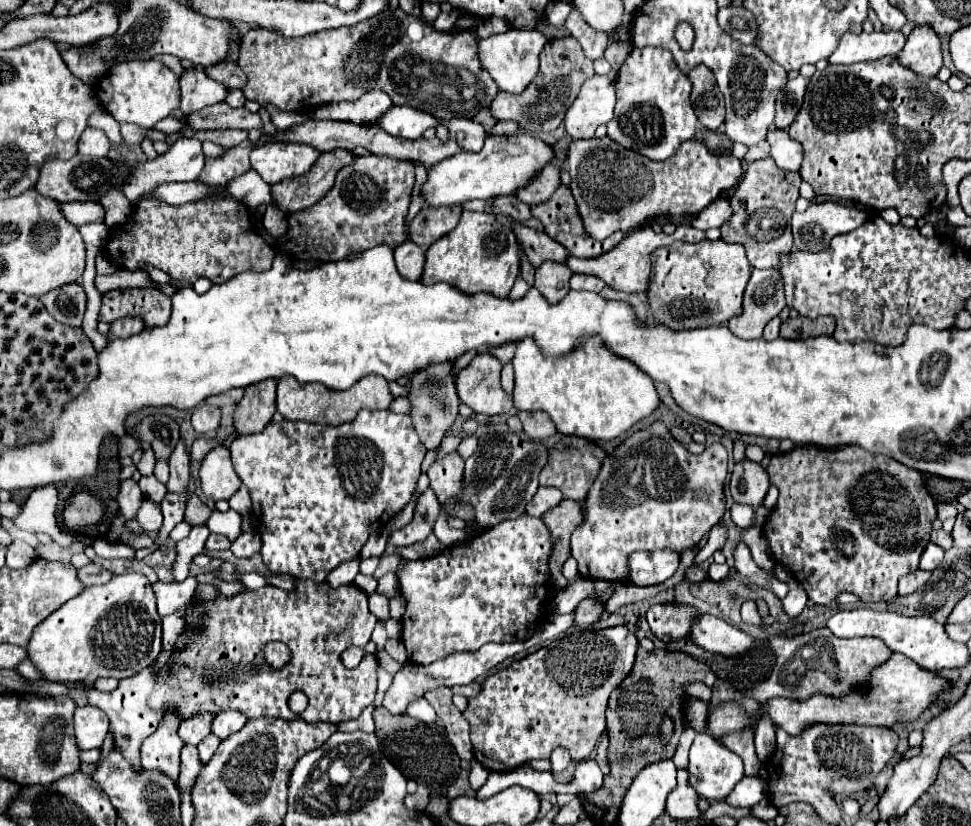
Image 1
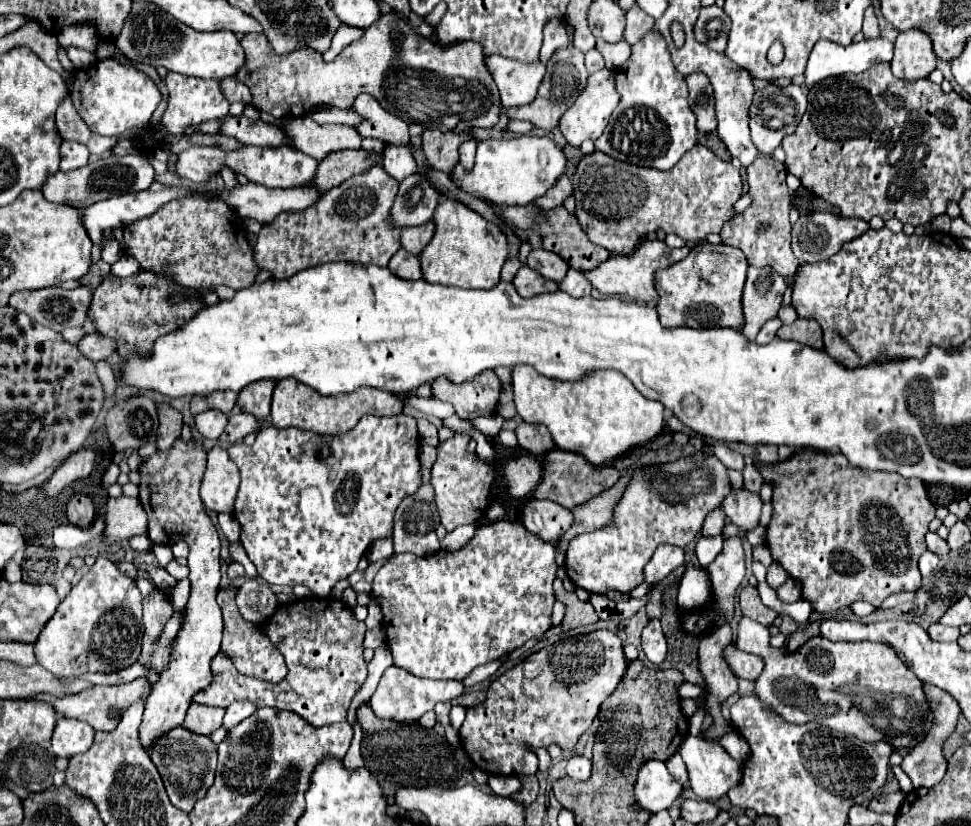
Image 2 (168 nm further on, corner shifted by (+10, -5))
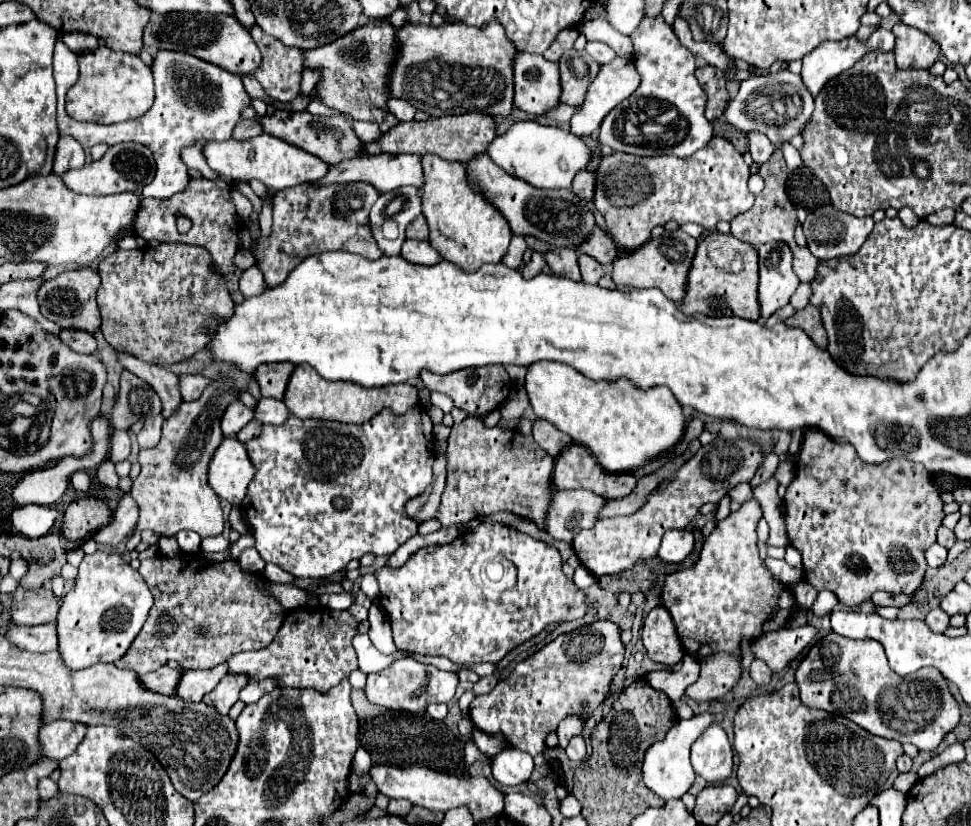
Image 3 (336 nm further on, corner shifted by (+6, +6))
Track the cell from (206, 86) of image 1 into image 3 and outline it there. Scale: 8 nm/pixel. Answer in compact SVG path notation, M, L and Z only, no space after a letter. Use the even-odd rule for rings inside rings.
M57 41L55 55L53 55L53 71L55 71L55 83L57 83L59 133L79 139L79 143L85 149L97 143L117 145L123 141L135 141L135 143L147 145L153 151L159 171L153 183L141 191L145 197L169 197L185 189L189 183L189 175L187 175L185 163L179 157L179 149L191 145L197 139L215 139L215 141L229 139L235 123L239 121L241 109L245 109L251 101L251 97L243 89L239 75L233 75L217 65L211 65L187 53L157 51L155 61L151 65L151 71L155 77L155 103L143 117L127 121L127 123L115 123L115 125L75 121L73 117L65 113L67 111L65 95L77 81L77 69L79 69L77 55L63 41Z

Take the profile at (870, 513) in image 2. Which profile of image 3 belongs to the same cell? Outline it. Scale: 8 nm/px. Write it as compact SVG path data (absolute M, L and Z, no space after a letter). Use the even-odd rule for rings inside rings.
M809 429L805 431L803 437L803 445L801 451L797 455L797 473L795 479L789 483L787 493L785 493L785 523L787 523L787 537L789 537L789 545L795 547L801 555L803 555L803 567L805 567L805 581L809 585L813 585L817 591L821 589L829 589L831 593L835 593L835 597L839 599L841 605L845 607L855 607L861 601L869 599L875 591L891 591L891 593L909 593L913 595L925 577L925 569L927 569L927 561L925 561L925 549L929 545L935 543L935 531L943 521L943 501L941 501L941 493L935 489L935 485L929 479L927 469L923 469L923 465L909 461L905 457L899 459L891 459L887 463L881 465L867 465L863 463L857 453L855 447L851 447L849 443L837 443L831 437L827 437L825 433L817 431L817 429Z

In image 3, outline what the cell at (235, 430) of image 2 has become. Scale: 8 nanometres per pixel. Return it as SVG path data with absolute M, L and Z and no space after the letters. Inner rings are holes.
M261 397L257 401L257 407L253 409L255 419L263 425L281 425L289 417L289 409L283 405L283 401L277 399L265 399Z

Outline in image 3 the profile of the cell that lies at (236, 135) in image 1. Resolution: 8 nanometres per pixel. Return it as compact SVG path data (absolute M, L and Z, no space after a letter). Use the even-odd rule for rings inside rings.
M239 119L233 129L233 139L251 139L261 133L263 133L263 129L255 119Z

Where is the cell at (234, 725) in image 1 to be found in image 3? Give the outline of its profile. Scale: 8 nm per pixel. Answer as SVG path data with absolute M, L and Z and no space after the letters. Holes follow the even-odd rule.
M263 679L263 681L255 681L255 683L247 683L241 693L239 693L239 701L243 703L257 703L265 693L273 691L277 687L275 679Z

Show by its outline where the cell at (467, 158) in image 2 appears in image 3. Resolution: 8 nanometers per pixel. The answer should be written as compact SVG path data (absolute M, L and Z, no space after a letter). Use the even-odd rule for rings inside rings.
M477 153L467 163L467 181L475 193L487 199L509 223L511 231L515 235L533 235L543 241L547 241L551 247L577 247L583 243L593 225L595 219L591 211L585 207L585 201L581 201L577 195L573 195L569 189L537 189L529 183L509 177L503 169L499 169L487 153Z

